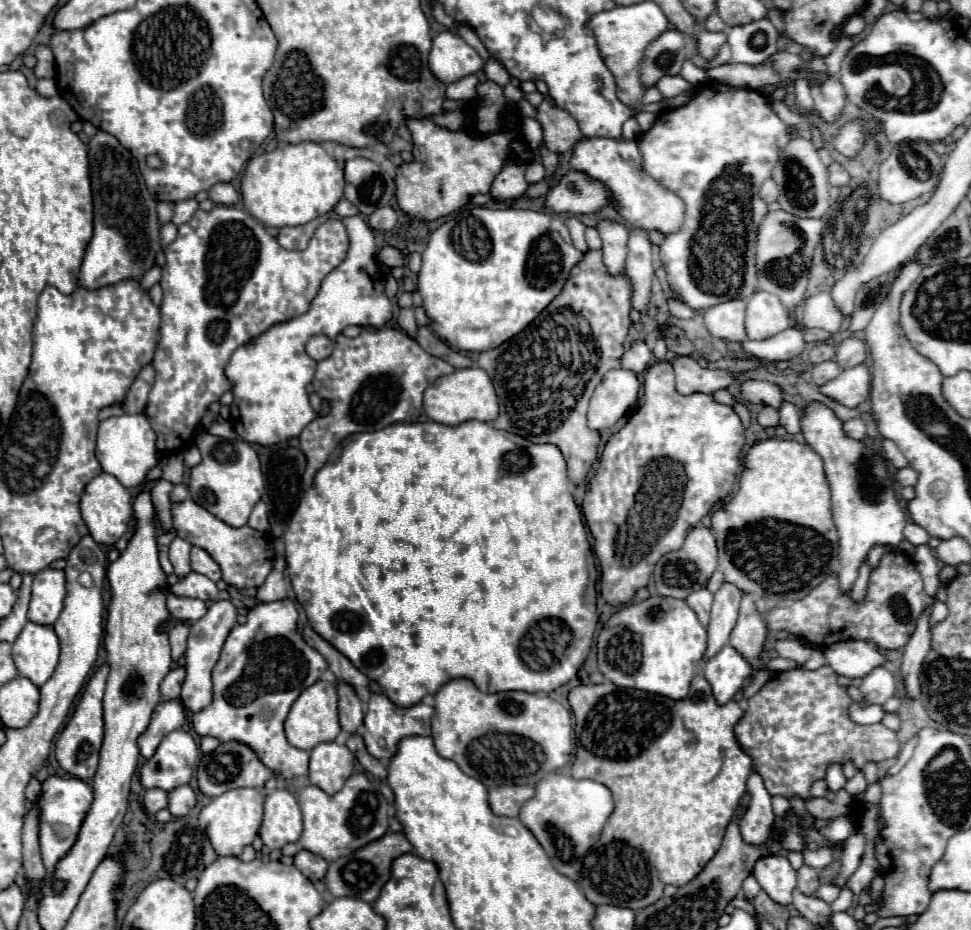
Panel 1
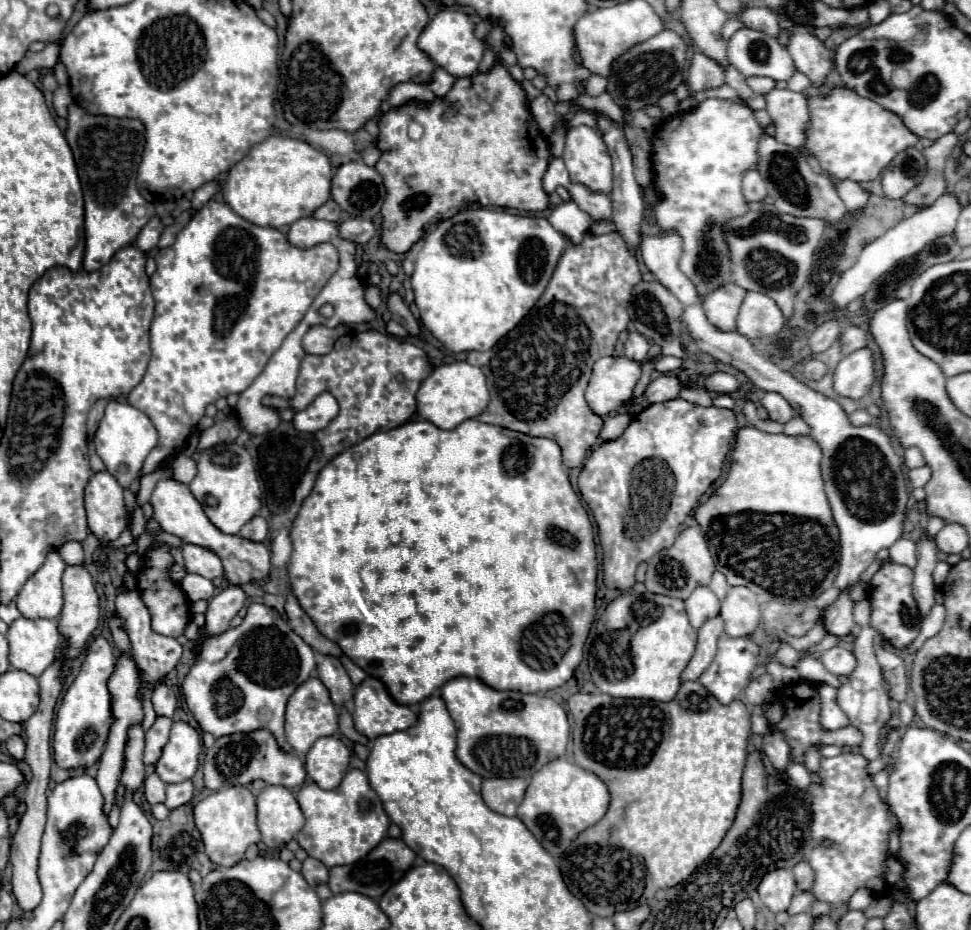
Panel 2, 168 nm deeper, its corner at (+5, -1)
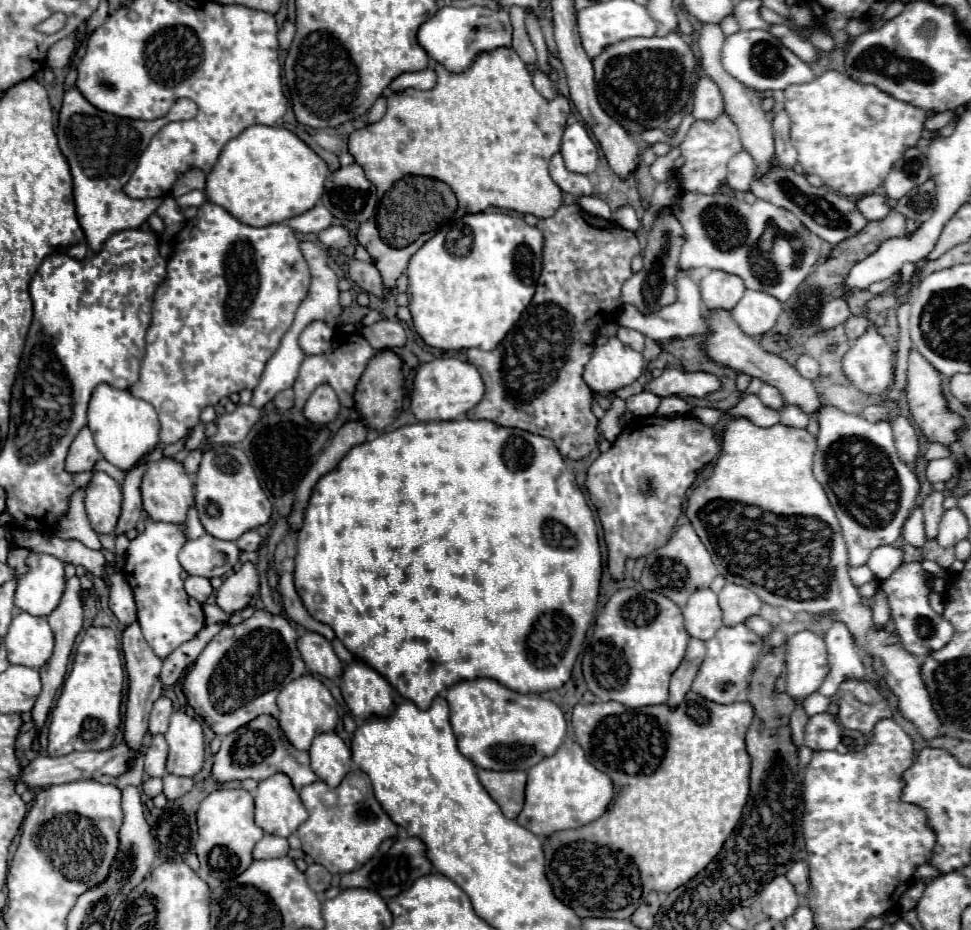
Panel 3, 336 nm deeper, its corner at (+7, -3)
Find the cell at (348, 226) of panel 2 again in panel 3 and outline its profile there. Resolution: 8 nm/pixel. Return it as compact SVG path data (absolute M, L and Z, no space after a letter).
M329 226L323 232L317 234L319 242L323 242L325 248L331 250L345 250L351 246L351 232L345 226Z

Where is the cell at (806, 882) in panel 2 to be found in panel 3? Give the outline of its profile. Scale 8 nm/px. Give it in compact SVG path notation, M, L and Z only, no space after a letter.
M807 862L793 864L793 868L785 876L797 888L797 894L805 896L809 892L809 866L807 866Z

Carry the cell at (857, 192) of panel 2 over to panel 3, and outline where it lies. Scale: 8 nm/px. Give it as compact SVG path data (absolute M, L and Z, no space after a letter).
M867 194L867 196L863 196L863 198L857 198L855 204L857 204L857 210L859 210L867 220L879 220L879 218L883 218L883 216L889 212L889 208L891 208L891 204L887 202L887 198L881 196L881 194Z

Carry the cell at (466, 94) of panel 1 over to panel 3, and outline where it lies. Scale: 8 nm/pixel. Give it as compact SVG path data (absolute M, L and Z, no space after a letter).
M425 68L421 72L405 72L397 76L389 88L395 92L407 90L407 88L417 88L417 90L431 90L437 84L437 74L433 68Z

